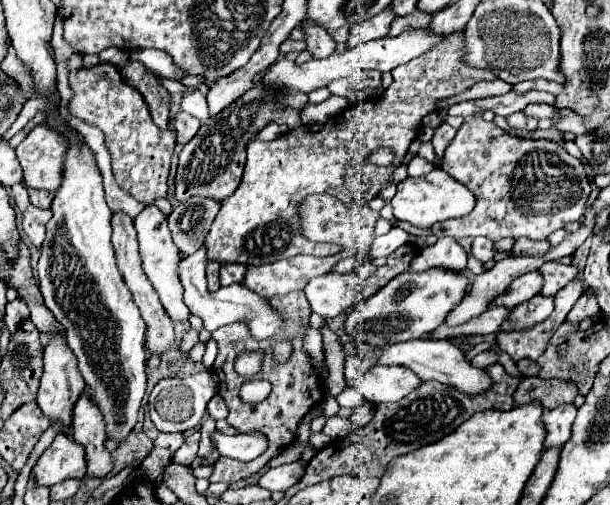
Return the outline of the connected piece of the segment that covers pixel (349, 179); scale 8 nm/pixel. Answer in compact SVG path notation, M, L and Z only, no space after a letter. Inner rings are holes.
M462 32L450 34L442 46L394 68L394 80L382 96L358 102L326 124L300 126L272 142L252 140L248 144L242 182L234 194L220 202L220 212L206 236L208 260L218 260L220 264L242 262L252 266L272 264L298 254L336 254L336 246L315 244L302 236L298 206L312 194L336 194L348 208L354 208L368 204L388 188L394 170L404 164L408 146L420 132L422 118L434 112L440 100L462 94L480 80L492 82L498 78L490 68L470 68L464 62L464 52L466 40ZM380 146L388 146L396 152L398 160L394 160L392 166L374 166L368 162L368 154ZM360 176L364 176L364 182L358 182Z

